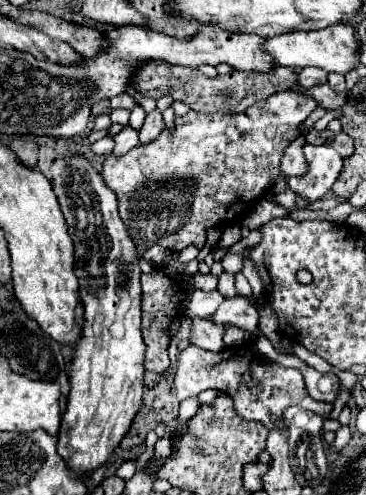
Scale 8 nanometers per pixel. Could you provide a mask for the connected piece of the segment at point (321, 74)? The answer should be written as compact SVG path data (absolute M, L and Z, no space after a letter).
M305 67L305 69L299 71L299 85L303 89L309 89L309 87L315 87L315 85L321 85L321 83L327 83L327 71L325 69Z

